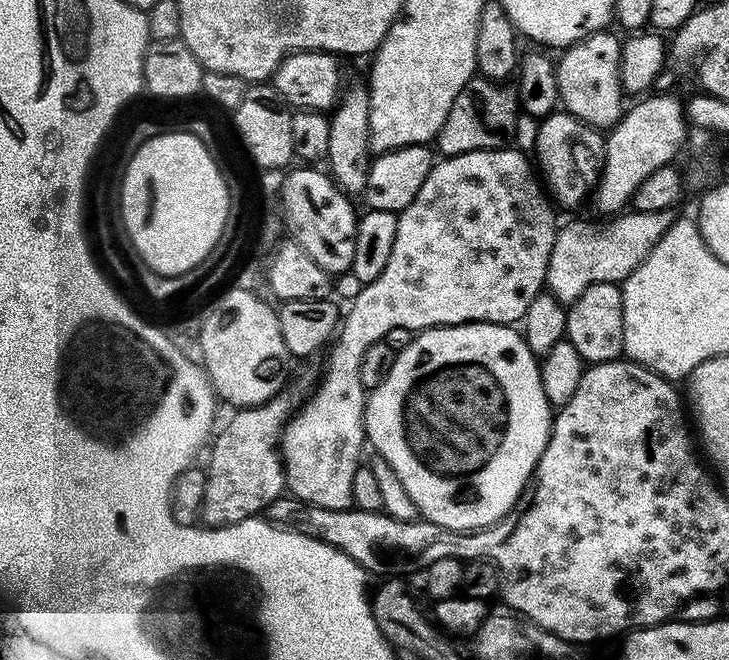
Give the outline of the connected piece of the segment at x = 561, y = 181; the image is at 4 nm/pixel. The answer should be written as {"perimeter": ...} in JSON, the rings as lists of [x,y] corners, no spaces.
{"perimeter":[[[567,110],[554,111],[540,120],[538,142],[534,149],[534,164],[542,177],[542,184],[546,189],[547,195],[561,209],[563,209],[562,207],[576,208],[587,196],[589,199],[595,193],[596,186],[600,182],[600,174],[604,171],[605,143],[606,136],[601,129],[592,127],[591,124],[584,120],[579,120],[577,116]]]}

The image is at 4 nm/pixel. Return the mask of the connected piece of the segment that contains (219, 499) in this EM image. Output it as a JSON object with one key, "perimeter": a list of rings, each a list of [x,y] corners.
{"perimeter":[[[271,396],[264,404],[253,404],[251,408],[233,411],[224,429],[215,433],[210,444],[212,457],[206,463],[206,494],[202,494],[200,511],[200,520],[207,527],[225,528],[259,517],[270,502],[285,495],[280,437],[297,407],[298,400],[292,396]]]}

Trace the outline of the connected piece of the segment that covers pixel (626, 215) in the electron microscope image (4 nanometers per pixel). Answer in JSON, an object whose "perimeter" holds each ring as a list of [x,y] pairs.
{"perimeter":[[[625,211],[613,215],[604,225],[583,224],[576,220],[557,231],[554,250],[550,250],[550,262],[546,270],[546,288],[553,298],[567,306],[590,286],[598,282],[620,284],[650,254],[652,247],[666,234],[674,219],[671,211]]]}

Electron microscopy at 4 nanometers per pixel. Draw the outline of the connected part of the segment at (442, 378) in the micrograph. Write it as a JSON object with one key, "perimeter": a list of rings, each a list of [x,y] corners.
{"perimeter":[[[446,324],[443,328],[423,329],[419,334],[413,335],[405,348],[397,351],[394,366],[390,369],[390,374],[386,374],[386,382],[367,393],[364,434],[370,448],[373,448],[371,451],[390,462],[394,474],[398,474],[398,479],[402,481],[402,486],[406,486],[406,494],[414,498],[416,511],[423,519],[450,530],[475,532],[478,528],[489,528],[494,522],[501,520],[520,501],[520,495],[528,487],[538,466],[538,458],[542,458],[542,450],[546,450],[553,419],[554,405],[546,398],[546,390],[542,390],[538,358],[515,327],[506,324]]]}

